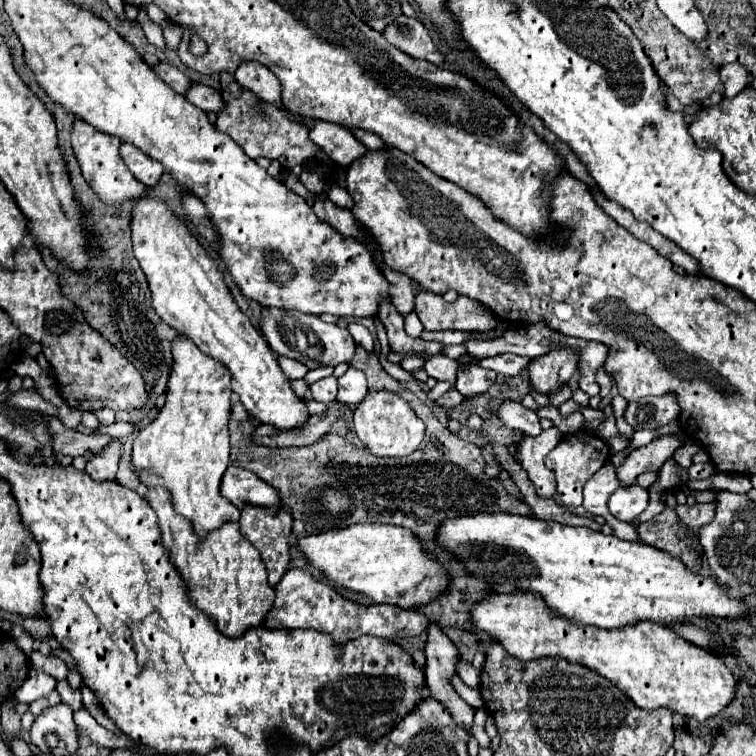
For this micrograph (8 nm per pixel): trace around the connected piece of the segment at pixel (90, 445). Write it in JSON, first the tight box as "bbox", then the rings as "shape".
{"bbox":[46,417,112,457],"shape":[[[48,417],[46,421],[52,433],[54,451],[62,455],[76,457],[76,455],[84,455],[86,451],[100,453],[112,441],[110,435],[84,435],[74,429],[68,429],[58,417]]]}

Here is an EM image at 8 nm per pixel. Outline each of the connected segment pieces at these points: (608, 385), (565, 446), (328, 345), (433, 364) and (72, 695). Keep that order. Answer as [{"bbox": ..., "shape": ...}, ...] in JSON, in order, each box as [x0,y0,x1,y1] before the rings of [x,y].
[{"bbox":[597,366,612,397],"shape":[[[603,366],[597,371],[597,382],[600,386],[599,395],[601,397],[608,396],[612,388],[612,381],[610,376],[606,374]]]},{"bbox":[544,431,610,507],"shape":[[[578,431],[572,435],[564,435],[560,443],[548,453],[544,459],[544,465],[556,473],[556,483],[558,483],[558,499],[566,507],[578,507],[582,505],[582,489],[584,483],[610,459],[610,447],[604,439],[600,439],[594,431]]]},{"bbox":[260,309,356,369],"shape":[[[266,309],[264,317],[260,319],[262,333],[268,341],[268,345],[284,357],[292,357],[302,361],[308,369],[316,367],[336,367],[338,363],[350,363],[356,351],[356,343],[352,335],[338,327],[336,323],[324,323],[314,315],[306,315],[300,311],[288,311],[288,309]]]},{"bbox":[426,355,458,387],"shape":[[[434,355],[432,359],[426,361],[426,373],[437,381],[450,383],[452,387],[456,383],[456,369],[458,369],[458,363],[454,359],[448,359],[442,355]]]},{"bbox":[58,687,82,711],"shape":[[[58,687],[58,693],[60,693],[62,701],[64,701],[72,711],[82,709],[82,695],[80,695],[80,691],[72,691],[70,687]]]}]

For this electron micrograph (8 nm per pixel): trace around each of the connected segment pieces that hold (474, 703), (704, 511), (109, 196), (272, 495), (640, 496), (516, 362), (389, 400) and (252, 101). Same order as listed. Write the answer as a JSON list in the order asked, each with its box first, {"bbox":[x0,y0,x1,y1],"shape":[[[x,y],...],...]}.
[{"bbox":[450,675,484,710],"shape":[[[454,675],[454,677],[450,679],[450,683],[452,683],[452,686],[456,689],[456,692],[460,697],[462,697],[475,710],[483,707],[484,700],[480,695],[480,690],[466,686],[458,675]]]},{"bbox":[674,501,716,529],"shape":[[[716,501],[712,503],[694,503],[694,505],[676,505],[674,507],[678,519],[688,527],[688,529],[700,529],[706,523],[710,523],[716,515]]]},{"bbox":[72,119,146,205],"shape":[[[76,119],[74,131],[72,131],[72,147],[74,147],[74,155],[80,163],[86,183],[92,187],[92,191],[98,195],[98,199],[104,205],[122,205],[124,201],[138,201],[144,197],[146,187],[140,185],[140,181],[136,181],[136,177],[132,177],[132,173],[128,171],[128,167],[124,165],[124,161],[118,153],[120,139],[116,139],[112,135],[104,135],[100,131],[96,131],[92,125],[88,125],[86,121]]]},{"bbox":[220,465,282,509],"shape":[[[230,465],[224,473],[220,493],[238,509],[244,509],[246,505],[282,505],[276,489],[272,489],[266,481],[260,481],[260,477],[256,477],[252,471],[234,465]]]},{"bbox":[608,485,648,523],"shape":[[[638,485],[618,487],[608,499],[610,513],[616,519],[628,523],[632,523],[646,509],[646,505],[648,505],[648,491]]]},{"bbox":[478,353,530,375],"shape":[[[512,353],[478,359],[478,365],[480,367],[492,369],[492,371],[502,373],[502,375],[518,375],[528,363],[530,363],[528,357],[518,357],[518,355],[512,355]]]},{"bbox":[354,391,424,457],"shape":[[[392,391],[368,393],[354,411],[354,429],[374,457],[408,457],[418,449],[424,437],[422,419],[418,419],[410,405]]]},{"bbox":[216,73,318,171],"shape":[[[220,73],[220,87],[222,87],[224,107],[218,113],[216,129],[230,135],[246,151],[248,157],[276,159],[276,161],[280,161],[282,169],[286,169],[286,171],[316,157],[318,147],[308,137],[308,125],[294,123],[286,113],[282,113],[274,105],[258,99],[248,89],[240,87],[232,75]]]}]

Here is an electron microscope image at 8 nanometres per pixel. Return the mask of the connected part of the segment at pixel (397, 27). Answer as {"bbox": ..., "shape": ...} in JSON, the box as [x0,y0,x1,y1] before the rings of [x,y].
{"bbox":[382,15,444,65],"shape":[[[398,15],[392,23],[386,25],[382,35],[390,45],[398,47],[400,51],[404,51],[414,59],[424,59],[436,65],[444,63],[444,57],[440,55],[436,45],[430,41],[426,27],[416,17]]]}

